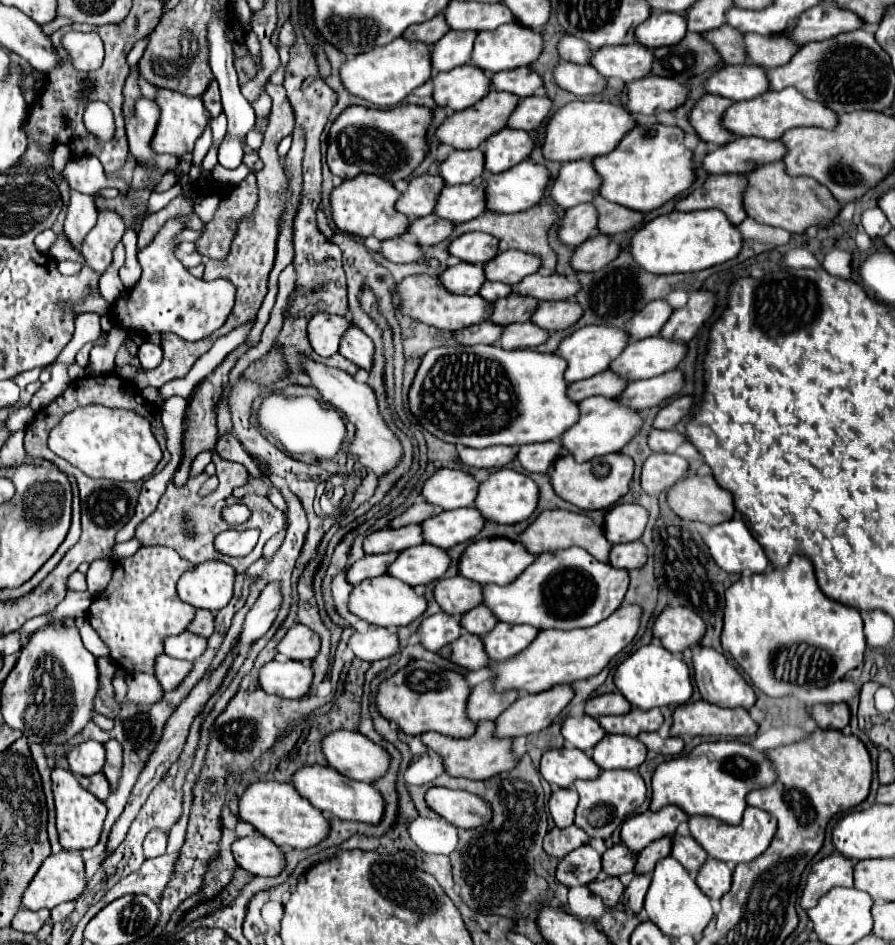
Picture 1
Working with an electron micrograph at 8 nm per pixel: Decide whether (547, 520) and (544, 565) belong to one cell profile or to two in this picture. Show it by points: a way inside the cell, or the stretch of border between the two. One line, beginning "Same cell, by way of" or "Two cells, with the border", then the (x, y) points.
Two cells, with the border (535, 556), (543, 552), (552, 552), (578, 546), (586, 549), (598, 561), (609, 563)

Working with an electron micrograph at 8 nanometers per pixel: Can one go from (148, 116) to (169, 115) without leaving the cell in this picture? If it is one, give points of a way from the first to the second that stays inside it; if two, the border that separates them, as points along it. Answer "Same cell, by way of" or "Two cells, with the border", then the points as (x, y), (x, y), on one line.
Two cells, with the border (154, 101), (159, 107), (159, 119), (158, 124), (155, 126), (154, 136), (150, 141), (150, 147), (155, 154), (167, 154), (180, 158)

